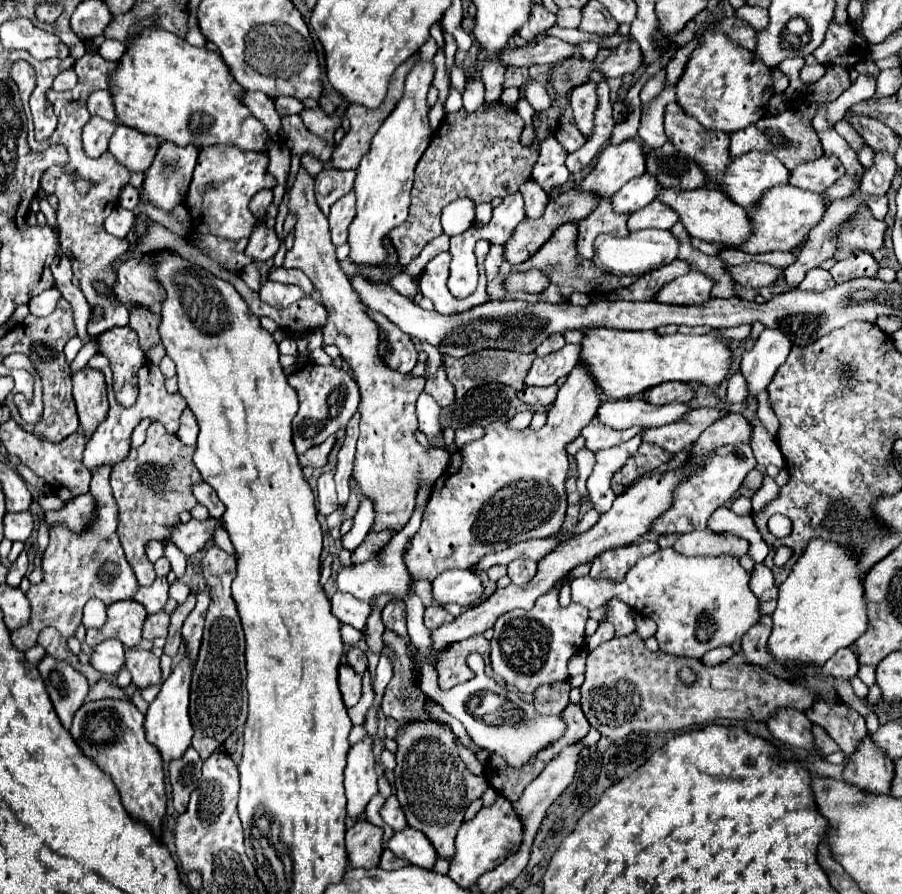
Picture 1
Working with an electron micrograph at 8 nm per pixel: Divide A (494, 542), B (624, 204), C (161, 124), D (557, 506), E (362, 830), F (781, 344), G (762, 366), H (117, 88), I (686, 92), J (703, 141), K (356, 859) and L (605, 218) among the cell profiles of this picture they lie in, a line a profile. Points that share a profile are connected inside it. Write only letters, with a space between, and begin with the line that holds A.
A D
B
C H
E K
F G
I
J
L

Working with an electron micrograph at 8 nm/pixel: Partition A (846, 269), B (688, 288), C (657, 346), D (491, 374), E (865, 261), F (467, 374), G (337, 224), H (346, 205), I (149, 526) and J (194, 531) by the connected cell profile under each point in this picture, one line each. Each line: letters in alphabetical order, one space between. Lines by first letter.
A E
B
C
D F
G H
I
J

